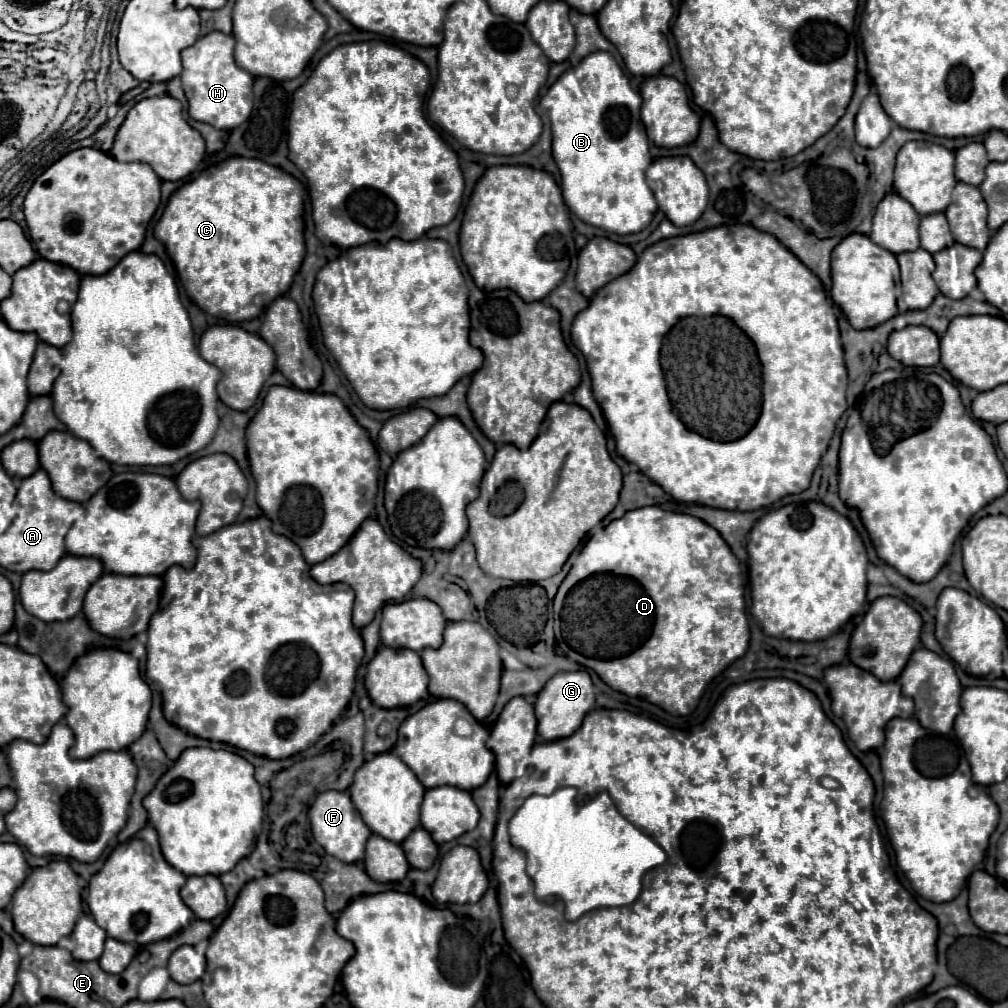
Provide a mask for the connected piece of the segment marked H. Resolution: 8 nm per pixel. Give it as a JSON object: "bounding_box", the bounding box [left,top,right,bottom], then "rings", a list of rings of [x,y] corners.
{"bounding_box":[180,31,254,131],"rings":[[[212,31],[182,51],[184,69],[180,77],[188,99],[190,117],[226,131],[242,125],[250,117],[254,99],[252,95],[254,77],[236,65],[234,45],[236,41],[232,35]]]}

